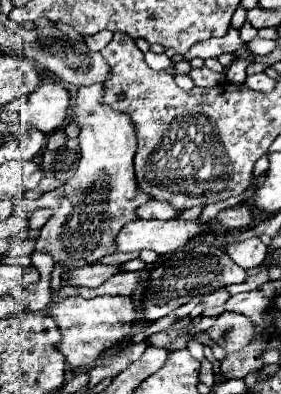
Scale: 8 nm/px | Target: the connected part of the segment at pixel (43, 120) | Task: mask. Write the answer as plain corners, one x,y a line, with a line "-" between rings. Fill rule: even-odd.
41,84
33,94
29,94
31,124
45,134
61,128
69,104
71,96
61,84

